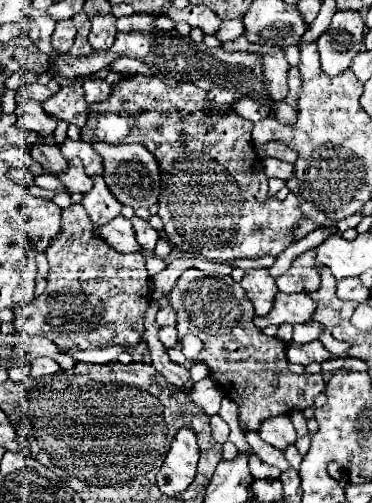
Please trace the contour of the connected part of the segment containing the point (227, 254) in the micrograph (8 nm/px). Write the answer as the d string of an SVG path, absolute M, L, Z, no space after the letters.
M134 74L122 78L112 86L108 100L90 106L88 124L80 132L82 140L90 144L144 144L158 156L162 168L158 214L164 222L168 242L182 252L198 254L212 262L260 258L266 254L278 258L294 242L294 230L306 220L294 193L290 192L284 200L268 194L268 176L264 174L262 160L258 160L250 138L252 122L240 118L234 110L220 110L210 104L206 92L192 82L170 88L156 76L148 78L144 74Z

